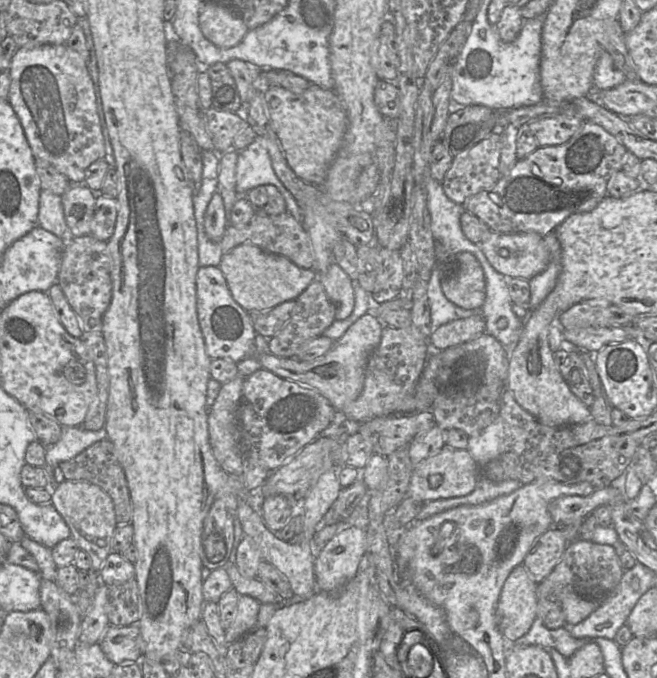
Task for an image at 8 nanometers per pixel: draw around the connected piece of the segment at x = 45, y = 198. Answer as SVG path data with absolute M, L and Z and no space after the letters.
M41 190L37 225L60 238L70 237L61 196Z

